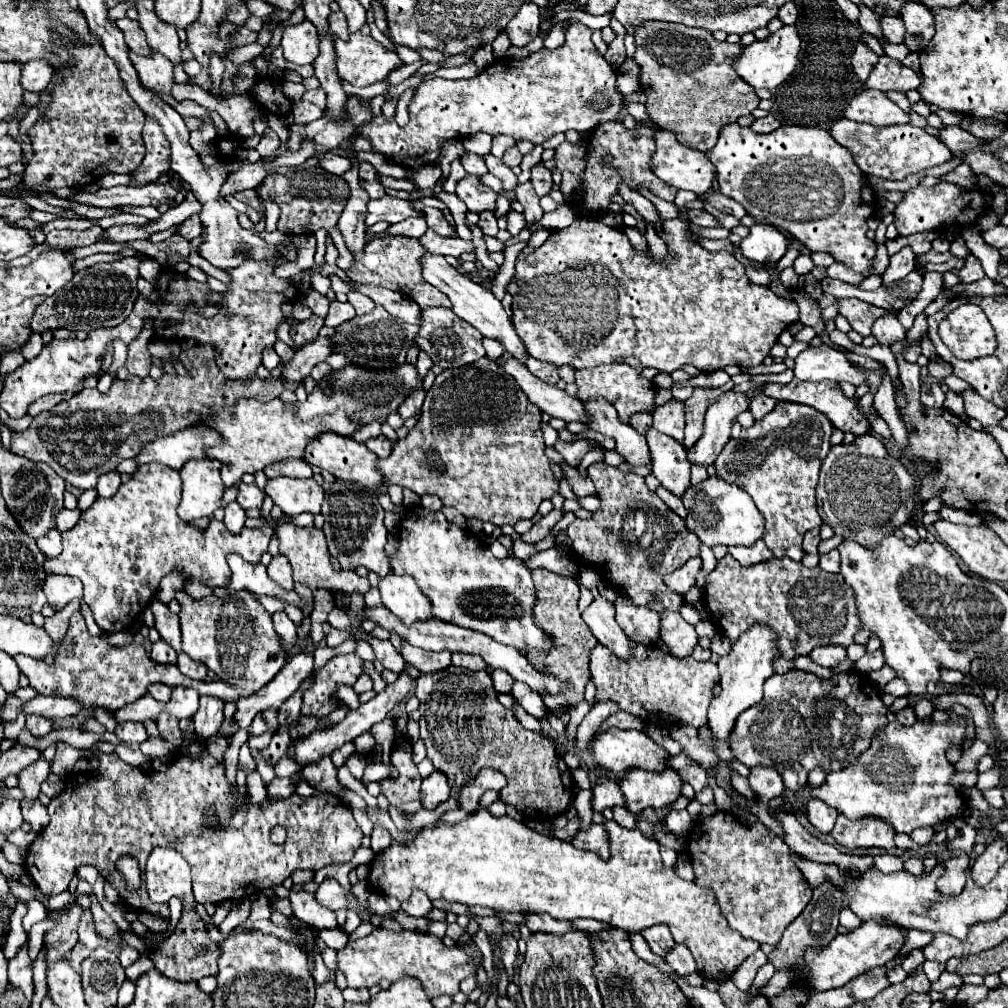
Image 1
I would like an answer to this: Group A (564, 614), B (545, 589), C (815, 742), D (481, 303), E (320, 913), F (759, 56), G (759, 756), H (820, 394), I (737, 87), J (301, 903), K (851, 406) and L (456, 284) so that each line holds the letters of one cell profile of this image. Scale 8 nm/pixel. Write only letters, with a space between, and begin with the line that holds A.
A B
C G
D L
E J
F
H K
I

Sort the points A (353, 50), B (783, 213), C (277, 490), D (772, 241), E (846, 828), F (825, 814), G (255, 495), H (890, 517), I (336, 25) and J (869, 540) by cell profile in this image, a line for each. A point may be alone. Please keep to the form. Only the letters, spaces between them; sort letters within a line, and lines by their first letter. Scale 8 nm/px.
A
B
C
D
E
F
G
H J
I

